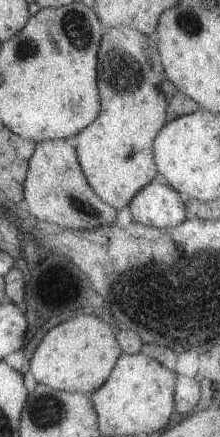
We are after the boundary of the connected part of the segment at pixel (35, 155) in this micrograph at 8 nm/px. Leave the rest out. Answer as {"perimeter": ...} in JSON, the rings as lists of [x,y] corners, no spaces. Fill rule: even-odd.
{"perimeter":[[[66,139],[36,143],[34,151],[29,157],[28,171],[23,181],[23,198],[28,208],[26,215],[33,216],[37,221],[53,222],[62,229],[67,228],[72,231],[95,230],[101,224],[111,224],[115,220],[115,212],[117,211],[112,206],[105,204],[88,185],[82,173],[82,168],[79,166],[73,143],[71,140]]]}

